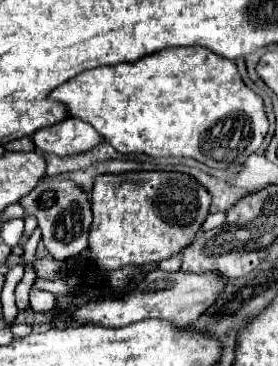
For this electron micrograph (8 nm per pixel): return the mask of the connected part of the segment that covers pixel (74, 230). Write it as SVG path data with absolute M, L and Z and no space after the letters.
M42 179L28 195L20 199L26 215L36 217L38 229L42 231L42 243L52 259L68 261L80 255L88 247L88 229L92 223L90 199L78 185L72 181L58 181L58 179Z

